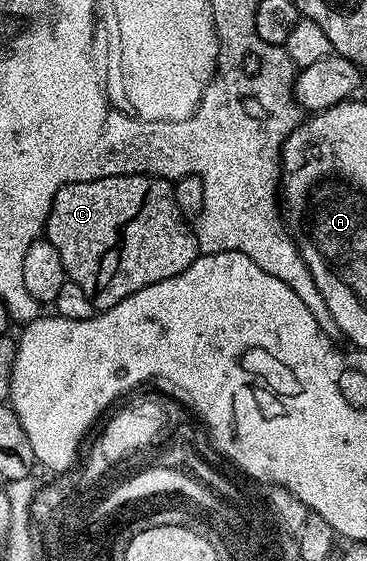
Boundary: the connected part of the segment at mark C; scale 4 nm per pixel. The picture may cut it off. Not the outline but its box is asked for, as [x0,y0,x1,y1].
[44,171,200,311]

